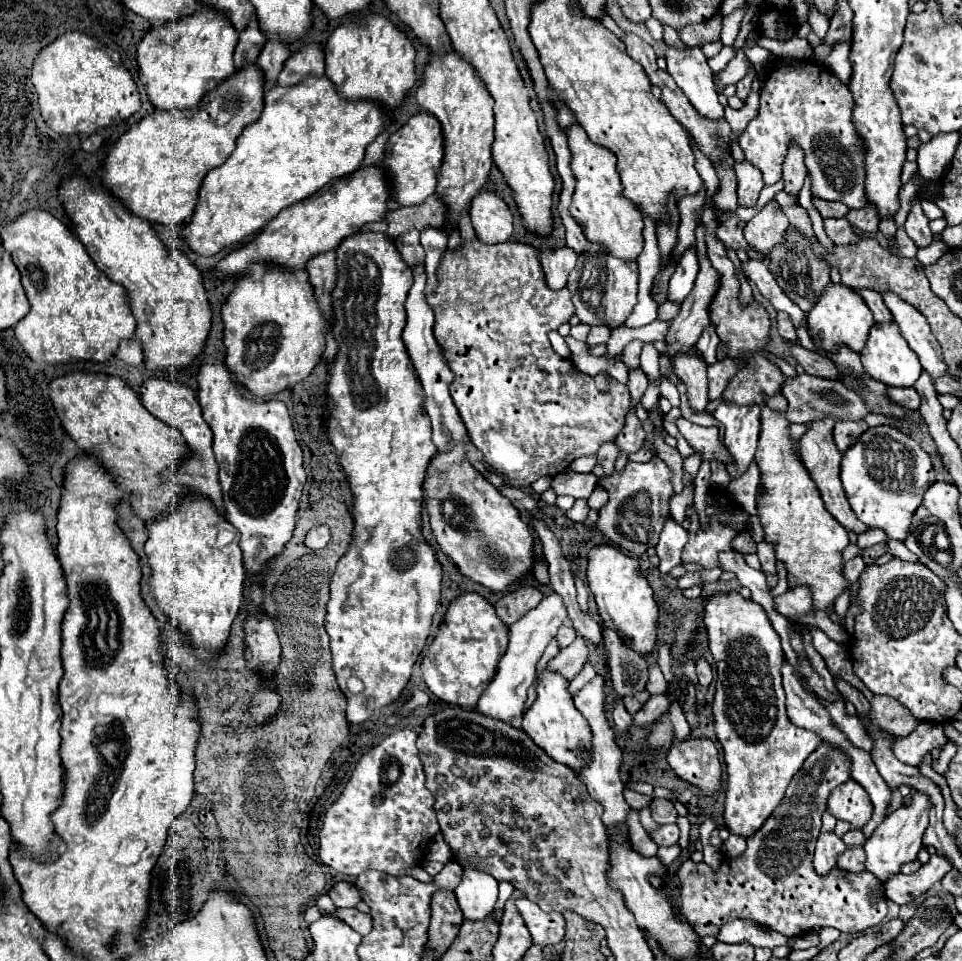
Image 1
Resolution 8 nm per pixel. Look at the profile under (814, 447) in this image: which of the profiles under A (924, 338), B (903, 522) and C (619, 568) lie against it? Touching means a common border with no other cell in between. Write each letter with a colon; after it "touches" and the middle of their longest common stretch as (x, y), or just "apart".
A: apart
B: touches (845, 494)
C: apart

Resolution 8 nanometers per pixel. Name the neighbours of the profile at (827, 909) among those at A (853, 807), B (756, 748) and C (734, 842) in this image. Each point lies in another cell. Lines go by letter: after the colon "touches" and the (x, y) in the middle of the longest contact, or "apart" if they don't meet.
A: touches (832, 790)
B: touches (785, 791)
C: touches (740, 854)

